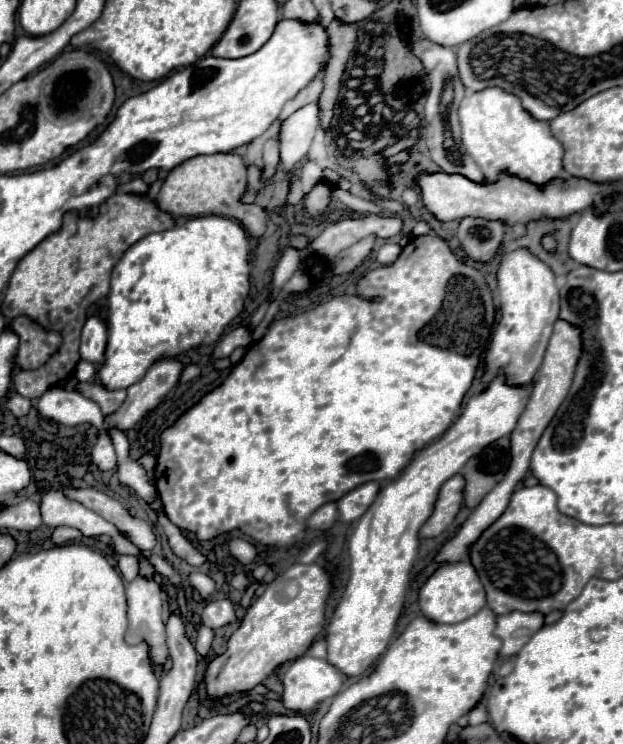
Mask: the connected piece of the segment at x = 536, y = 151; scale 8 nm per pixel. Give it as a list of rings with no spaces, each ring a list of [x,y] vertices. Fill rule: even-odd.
[[[488,88],[484,92],[470,92],[460,104],[462,144],[476,160],[488,180],[496,180],[502,170],[510,170],[522,180],[532,180],[542,186],[556,176],[564,176],[562,170],[562,144],[550,134],[548,122],[534,120],[524,112],[520,100],[502,88]]]

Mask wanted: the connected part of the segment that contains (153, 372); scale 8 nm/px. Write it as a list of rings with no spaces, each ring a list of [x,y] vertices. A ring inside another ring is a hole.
[[[178,358],[156,360],[146,376],[128,388],[126,402],[116,414],[106,418],[106,426],[118,426],[120,430],[132,428],[144,414],[160,404],[160,400],[176,386],[180,374],[182,362]]]

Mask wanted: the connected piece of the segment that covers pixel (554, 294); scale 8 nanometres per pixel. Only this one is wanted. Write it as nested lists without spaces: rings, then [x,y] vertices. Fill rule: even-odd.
[[[520,248],[514,252],[504,252],[500,256],[498,290],[500,318],[484,356],[484,374],[480,382],[486,388],[496,378],[496,374],[502,372],[508,386],[530,386],[542,364],[552,326],[560,314],[556,276],[544,262],[540,262],[528,250]]]

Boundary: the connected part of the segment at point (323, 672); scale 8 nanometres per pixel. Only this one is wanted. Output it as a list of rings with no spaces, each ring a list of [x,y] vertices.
[[[304,654],[284,670],[282,706],[302,714],[312,712],[320,702],[336,696],[342,682],[344,676],[332,664]]]

